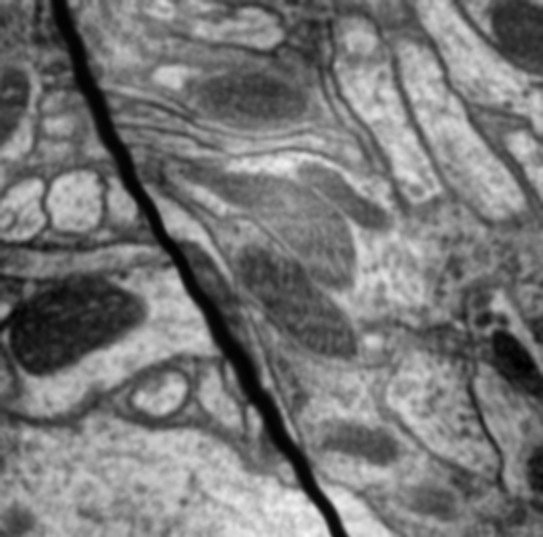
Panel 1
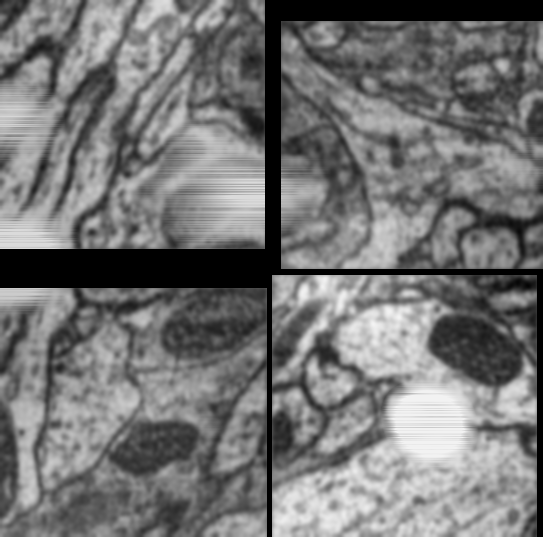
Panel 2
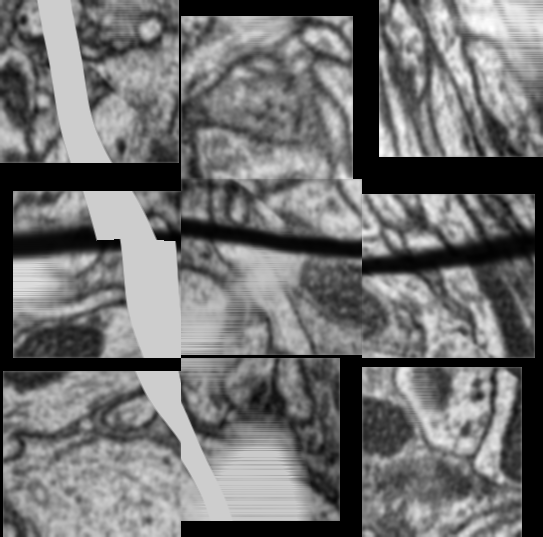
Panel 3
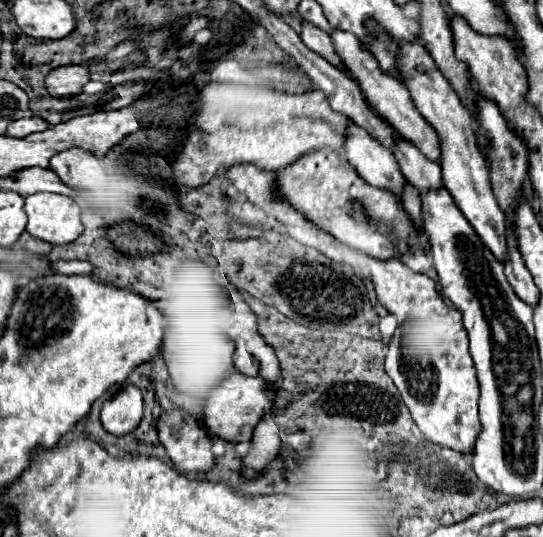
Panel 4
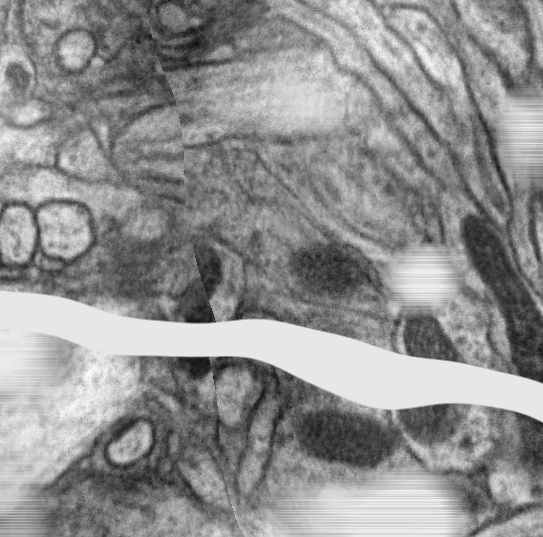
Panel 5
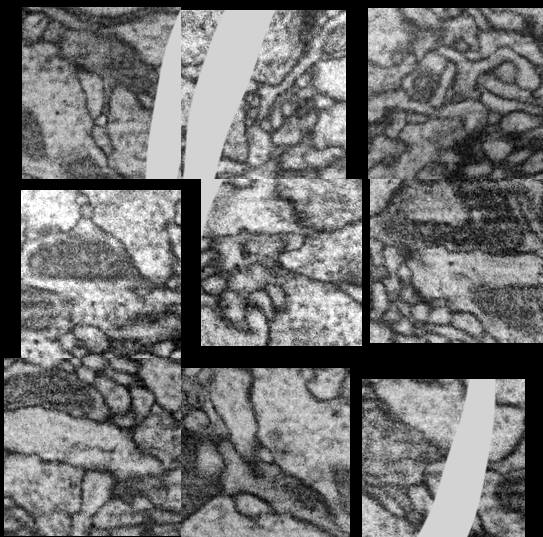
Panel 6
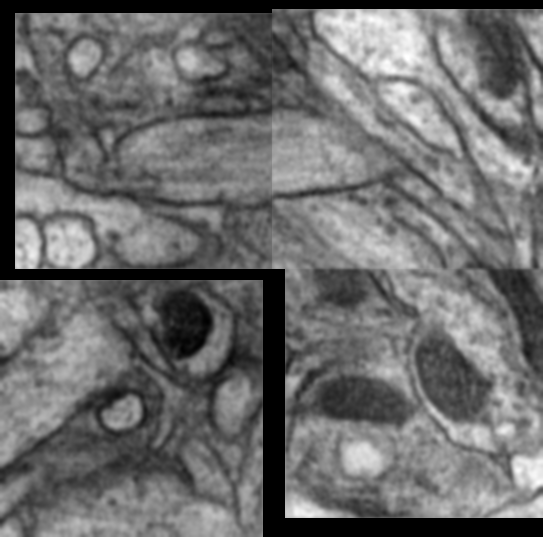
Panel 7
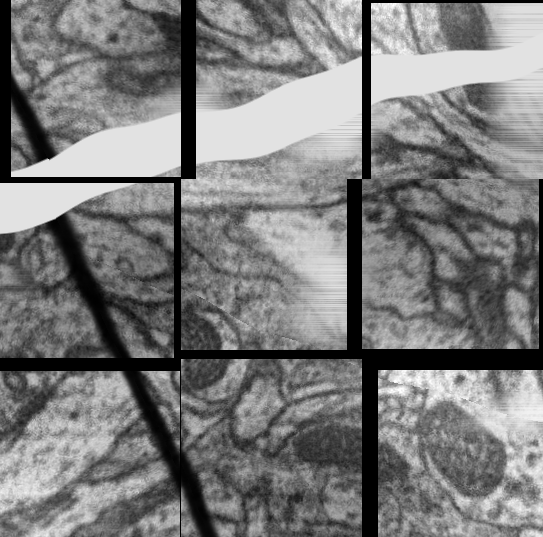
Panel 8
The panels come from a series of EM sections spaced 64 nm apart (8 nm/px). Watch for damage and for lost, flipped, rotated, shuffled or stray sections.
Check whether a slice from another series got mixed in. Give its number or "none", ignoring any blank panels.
6

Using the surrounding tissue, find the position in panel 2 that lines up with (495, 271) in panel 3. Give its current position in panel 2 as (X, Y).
(25, 312)

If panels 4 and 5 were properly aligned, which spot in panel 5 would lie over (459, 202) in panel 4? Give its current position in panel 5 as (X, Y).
(466, 182)

